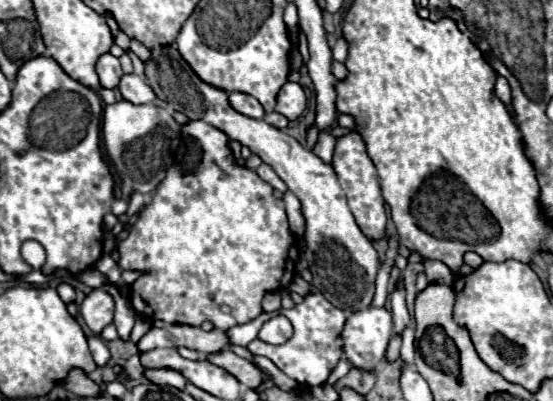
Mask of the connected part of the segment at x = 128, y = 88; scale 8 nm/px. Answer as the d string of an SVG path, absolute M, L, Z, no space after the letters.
M131 73L131 75L123 75L119 85L117 85L119 93L123 95L123 99L131 101L131 103L153 103L155 93L151 91L151 87L145 83L143 77Z

